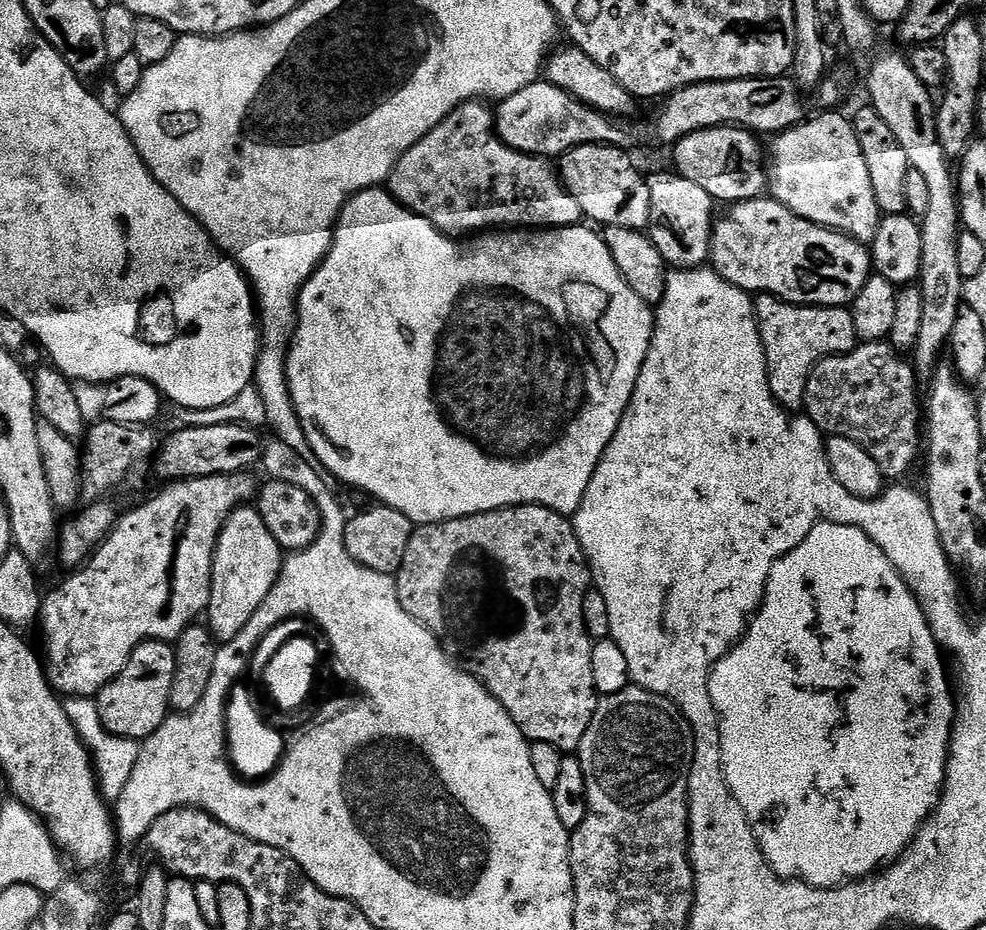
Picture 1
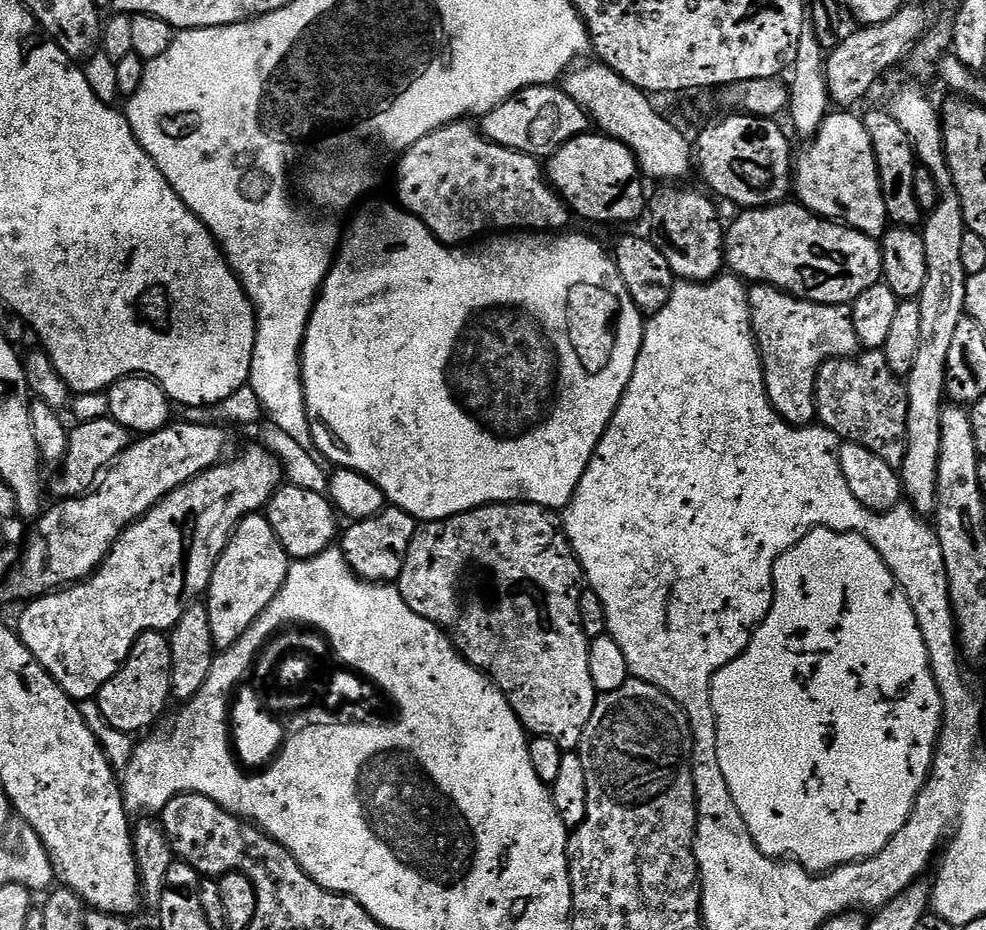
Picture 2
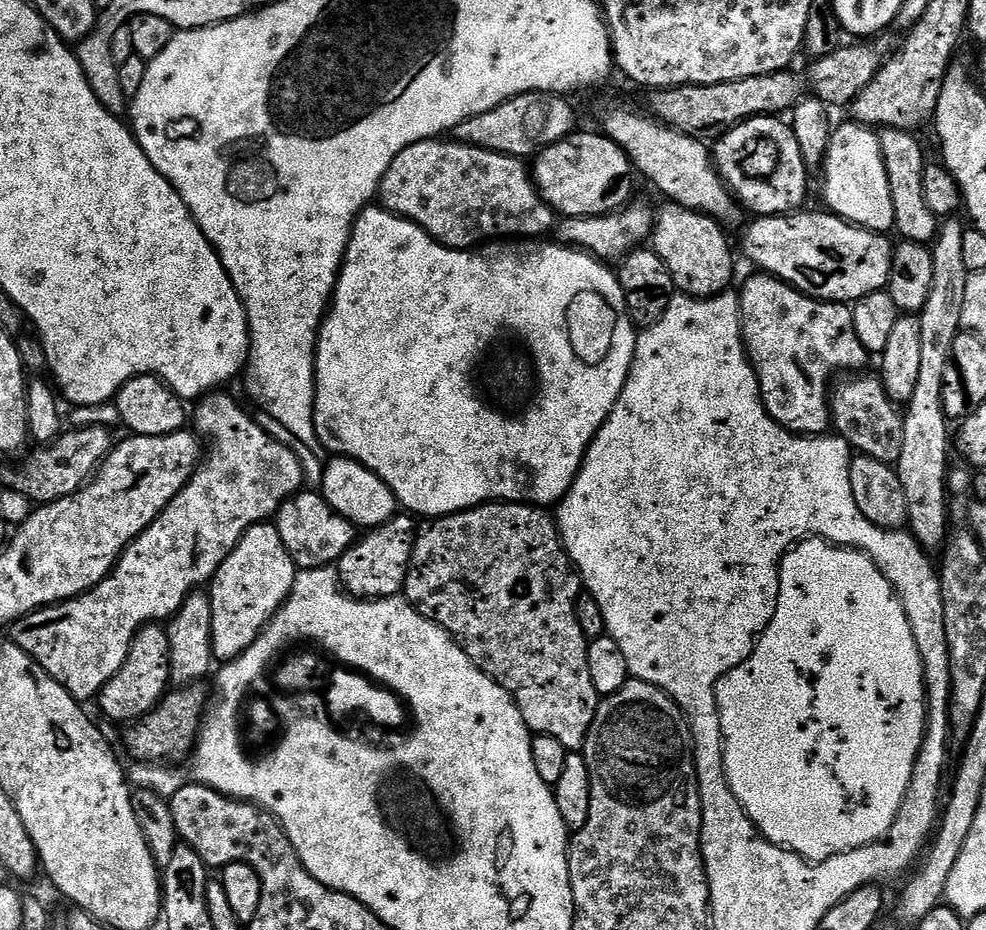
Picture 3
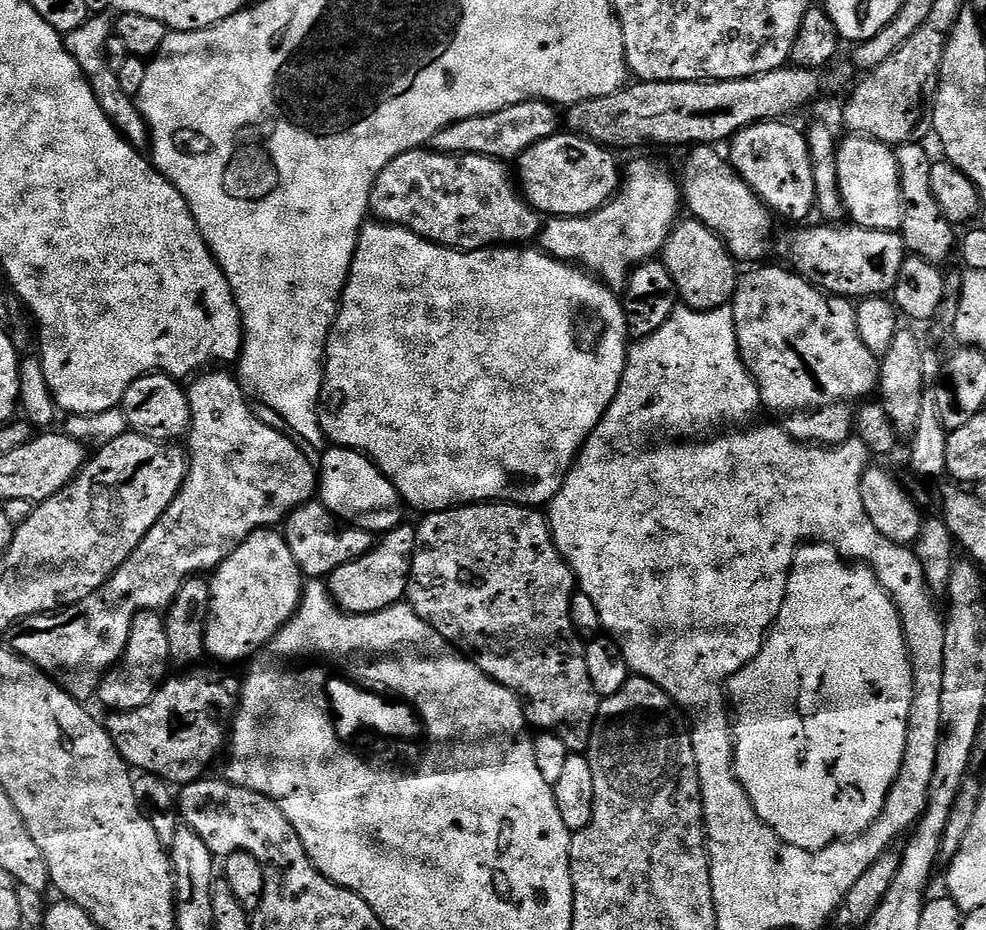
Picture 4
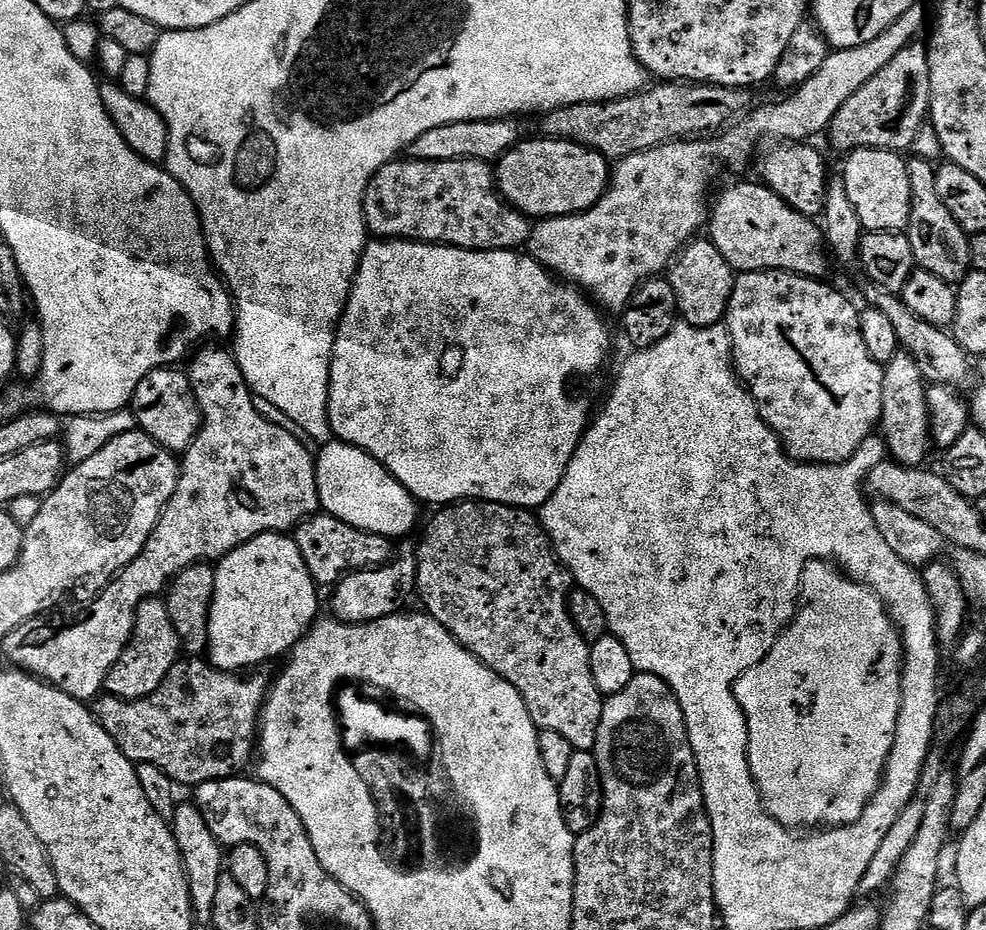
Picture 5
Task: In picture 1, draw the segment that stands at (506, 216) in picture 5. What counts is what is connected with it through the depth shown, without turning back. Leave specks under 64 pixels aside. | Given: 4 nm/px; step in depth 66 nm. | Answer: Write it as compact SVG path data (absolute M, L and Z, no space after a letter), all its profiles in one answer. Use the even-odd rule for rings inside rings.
M484 102L459 104L442 123L430 130L430 134L426 134L413 148L406 150L406 154L388 175L387 191L404 208L429 220L444 236L453 238L464 238L481 230L577 227L585 219L584 211L582 206L578 206L578 198L574 198L564 187L557 165L543 156L528 156L506 146L496 133L493 109L488 109L487 106L489 107Z

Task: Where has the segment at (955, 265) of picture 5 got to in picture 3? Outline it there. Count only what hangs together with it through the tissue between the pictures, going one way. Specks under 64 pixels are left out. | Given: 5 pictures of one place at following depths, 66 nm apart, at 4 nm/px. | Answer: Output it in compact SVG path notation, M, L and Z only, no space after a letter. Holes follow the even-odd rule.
M897 128L879 129L878 135L882 158L886 162L886 174L890 182L890 202L894 202L895 235L900 235L901 241L909 240L915 244L931 245L938 231L938 217L934 214L934 210L930 210L930 206L926 206L926 194L922 190L922 174L926 157L924 157L924 148L920 145L919 135L916 132L907 132Z

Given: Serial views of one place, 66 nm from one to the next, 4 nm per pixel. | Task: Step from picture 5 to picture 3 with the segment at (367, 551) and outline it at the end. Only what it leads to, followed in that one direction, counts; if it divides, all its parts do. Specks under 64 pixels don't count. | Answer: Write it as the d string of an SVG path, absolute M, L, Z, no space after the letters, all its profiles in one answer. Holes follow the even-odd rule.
M301 490L276 511L274 523L282 538L282 546L290 554L297 569L326 568L335 565L340 555L358 539L358 529L338 514L316 490Z

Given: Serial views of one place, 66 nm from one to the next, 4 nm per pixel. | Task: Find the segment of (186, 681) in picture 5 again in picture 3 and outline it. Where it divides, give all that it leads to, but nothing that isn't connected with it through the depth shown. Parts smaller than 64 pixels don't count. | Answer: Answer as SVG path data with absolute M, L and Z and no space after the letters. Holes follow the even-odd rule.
M203 683L189 684L183 690L172 690L156 705L153 712L148 712L143 720L135 721L127 729L124 744L136 762L163 765L176 762L189 755L195 749L200 735L200 725L205 722L206 709L210 704L210 692Z

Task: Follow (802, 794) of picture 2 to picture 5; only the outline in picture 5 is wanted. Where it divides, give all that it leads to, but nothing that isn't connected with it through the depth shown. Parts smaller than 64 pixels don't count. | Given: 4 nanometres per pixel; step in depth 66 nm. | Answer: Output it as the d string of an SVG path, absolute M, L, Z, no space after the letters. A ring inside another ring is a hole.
M809 560L802 570L800 599L791 624L780 633L770 654L766 654L766 658L762 658L762 662L758 662L758 666L750 666L750 670L746 670L736 683L736 697L746 714L748 723L748 761L752 776L755 777L760 796L764 799L764 809L779 824L793 830L808 830L813 826L824 825L827 825L828 828L843 828L845 824L853 824L855 820L862 818L866 806L880 788L880 781L884 779L884 768L888 765L888 755L892 752L896 741L896 727L904 693L903 681L902 641L883 600L872 589L853 580L851 576L845 574L839 567L833 566L829 561Z

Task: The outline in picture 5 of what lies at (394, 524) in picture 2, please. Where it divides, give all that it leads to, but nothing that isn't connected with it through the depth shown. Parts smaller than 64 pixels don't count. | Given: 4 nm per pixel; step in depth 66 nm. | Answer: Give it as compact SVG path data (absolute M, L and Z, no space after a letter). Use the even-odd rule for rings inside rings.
M410 547L404 548L395 553L387 564L373 566L371 568L361 568L353 570L343 577L331 589L332 592L332 612L331 615L342 624L369 624L372 620L381 620L387 616L395 616L405 611L404 603L408 599L413 599L416 592L416 554Z

